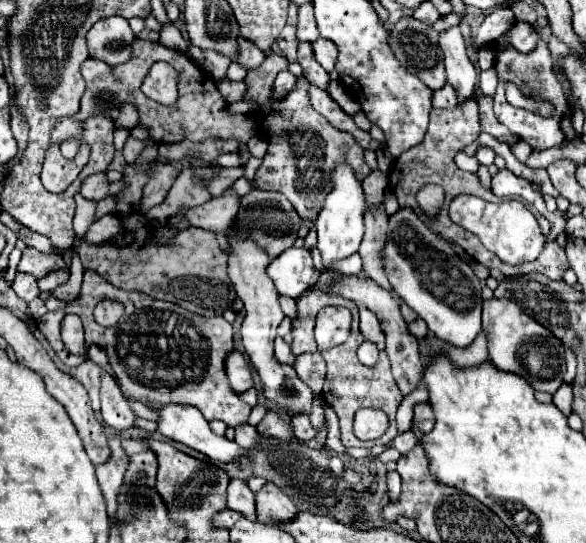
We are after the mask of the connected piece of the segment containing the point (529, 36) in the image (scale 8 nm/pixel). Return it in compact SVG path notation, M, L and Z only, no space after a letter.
M520 21L520 23L514 23L514 27L508 33L504 33L498 39L498 43L500 45L514 45L520 53L530 53L536 47L538 39L540 39L540 35L536 31L532 31L532 25Z

